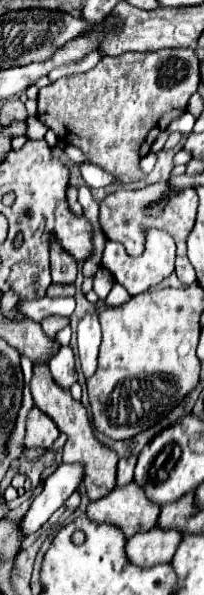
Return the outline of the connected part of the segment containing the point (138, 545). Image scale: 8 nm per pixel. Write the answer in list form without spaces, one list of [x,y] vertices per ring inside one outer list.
[[[152,528],[132,536],[126,544],[128,560],[140,568],[150,568],[156,564],[168,564],[182,540],[182,534],[176,530]]]

